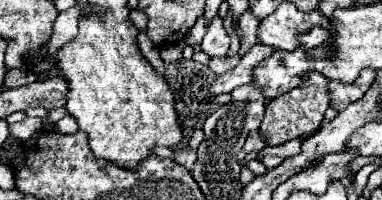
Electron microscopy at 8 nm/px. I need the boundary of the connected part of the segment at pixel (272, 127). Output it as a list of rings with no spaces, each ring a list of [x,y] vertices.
[[[314,71],[302,77],[302,85],[292,89],[290,93],[284,93],[280,97],[274,97],[266,103],[266,115],[260,125],[262,139],[268,141],[268,145],[282,145],[290,139],[304,137],[308,133],[316,133],[324,121],[324,113],[330,105],[330,93],[328,93],[328,79]]]

